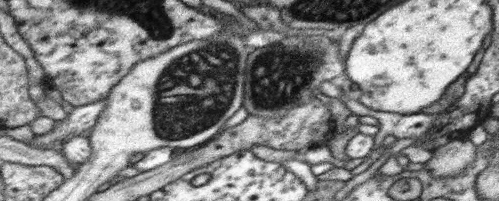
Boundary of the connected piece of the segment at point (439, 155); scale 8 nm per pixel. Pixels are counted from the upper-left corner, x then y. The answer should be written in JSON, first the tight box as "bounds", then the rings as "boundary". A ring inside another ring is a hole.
{"bounds":[425,139,477,178],"boundary":[[[455,139],[442,146],[434,148],[432,158],[425,167],[434,176],[454,178],[458,177],[468,165],[476,159],[477,146],[469,139]]]}

